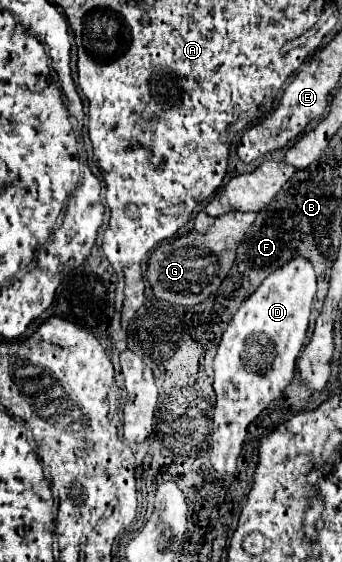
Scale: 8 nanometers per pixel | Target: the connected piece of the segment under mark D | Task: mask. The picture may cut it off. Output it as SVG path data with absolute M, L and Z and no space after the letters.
M296 257L270 273L226 327L214 359L214 423L224 429L226 425L238 423L240 429L238 433L220 433L220 441L214 445L216 451L210 451L212 465L218 473L236 473L236 461L242 453L250 423L268 409L274 399L280 399L292 383L296 361L308 337L310 309L316 292L317 277L312 263Z

